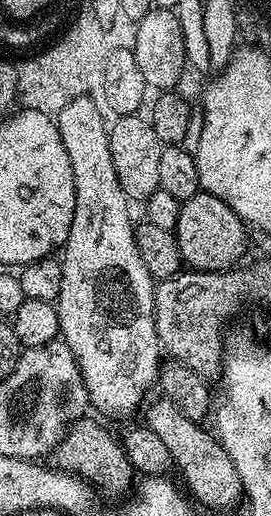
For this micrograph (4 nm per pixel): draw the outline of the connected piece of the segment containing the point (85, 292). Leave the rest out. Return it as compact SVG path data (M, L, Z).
M89 95L77 96L56 117L64 150L68 150L68 162L72 162L72 178L76 186L72 226L60 252L63 281L60 282L56 301L60 339L70 348L79 364L84 386L87 387L89 407L106 416L130 416L138 407L139 411L151 395L150 387L155 387L158 366L164 359L164 349L156 334L154 317L156 282L148 274L148 266L144 266L140 250L136 250L136 224L130 221L132 204L120 186L120 178L116 178L116 166L112 166L110 133L107 121L102 121L103 109L98 109L90 99Z

